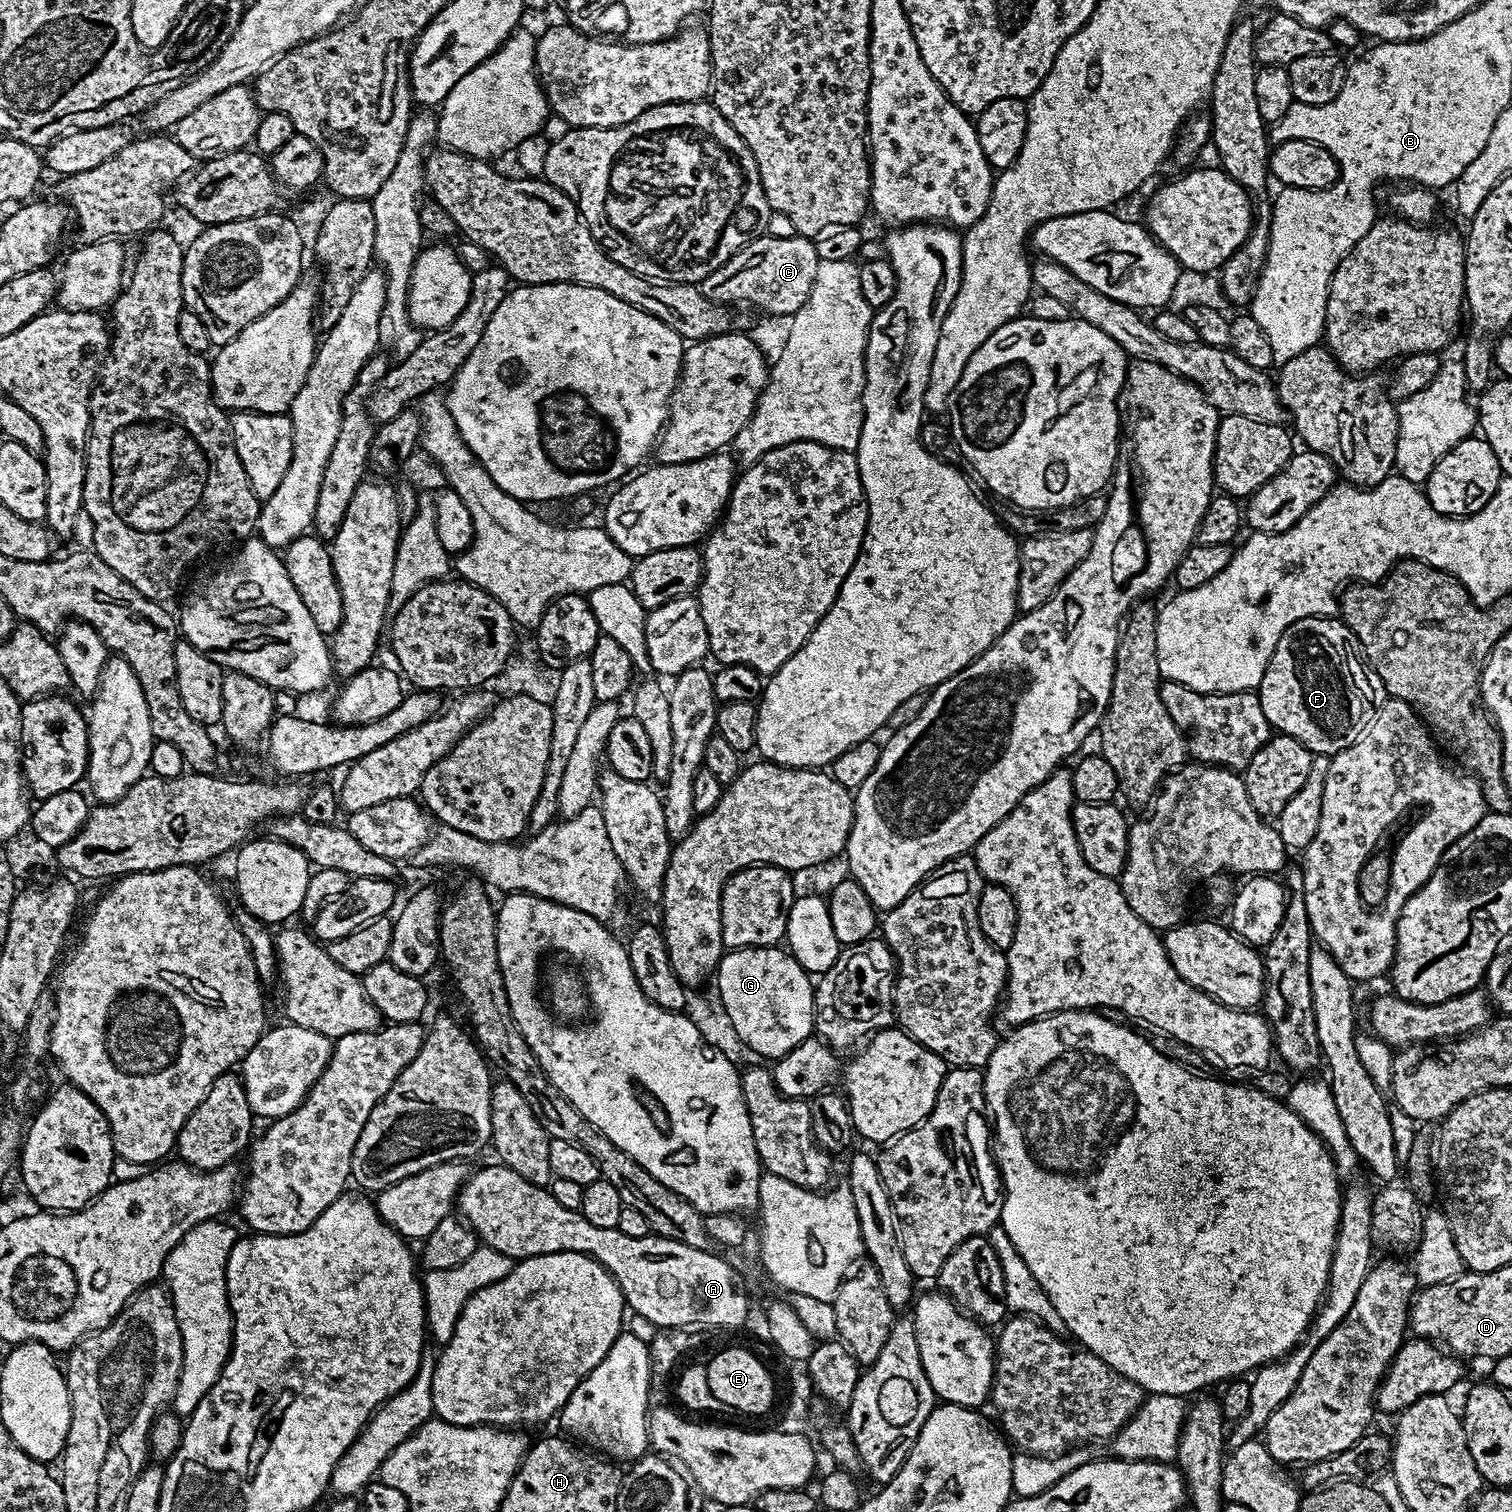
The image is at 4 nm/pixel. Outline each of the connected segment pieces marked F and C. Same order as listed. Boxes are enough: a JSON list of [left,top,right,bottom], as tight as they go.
[[1258,616,1382,758],[698,234,820,315]]

